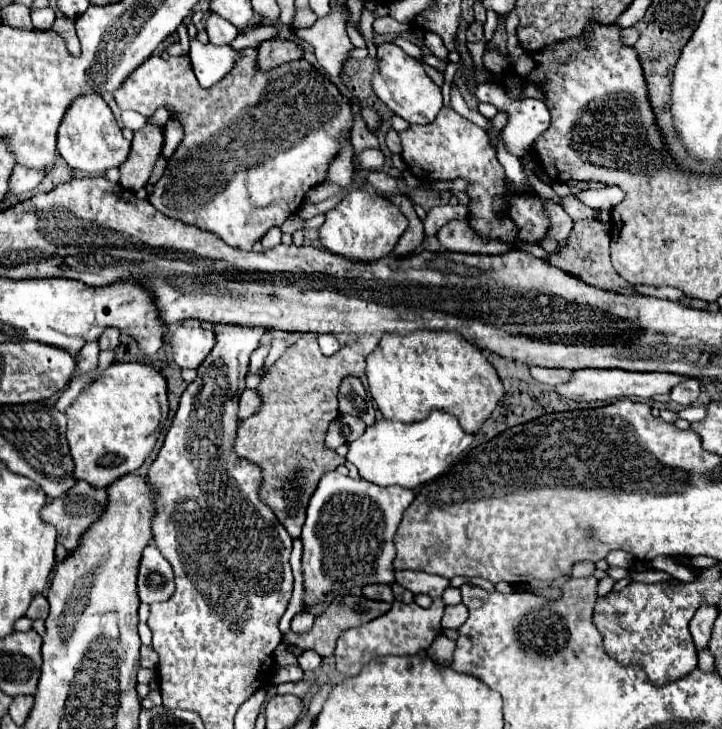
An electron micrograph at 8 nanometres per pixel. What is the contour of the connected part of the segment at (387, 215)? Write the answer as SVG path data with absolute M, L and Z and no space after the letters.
M353 189L333 211L325 213L325 223L319 227L319 241L323 249L333 255L341 255L355 263L373 263L393 251L405 229L407 219L403 213L399 213L397 205L387 199Z

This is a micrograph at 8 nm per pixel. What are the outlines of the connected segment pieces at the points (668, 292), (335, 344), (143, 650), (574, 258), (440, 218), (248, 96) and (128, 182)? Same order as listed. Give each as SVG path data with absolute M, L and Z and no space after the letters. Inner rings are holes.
M635 287L639 293L643 295L651 295L651 297L659 297L659 299L671 299L671 301L679 301L683 299L685 295L679 293L679 289L673 289L673 287Z
M319 335L319 347L321 347L321 353L327 355L327 357L341 349L339 341L333 335Z
M142 645L140 648L140 666L147 669L155 669L158 665L159 657L153 647Z
M599 219L593 221L577 221L573 227L571 237L567 239L567 245L561 247L561 253L549 257L549 265L563 269L565 273L579 275L585 283L601 289L617 289L617 287L631 287L623 277L619 277L611 265L609 259L609 243L611 243L611 225L603 223Z
M443 205L443 207L433 207L423 225L425 225L425 235L433 237L437 231L449 221L449 219L467 219L467 207L463 205Z
M245 47L239 51L239 57L235 59L235 65L233 69L219 81L215 83L211 89L203 89L199 83L197 83L197 77L191 69L191 59L187 53L181 53L181 55L169 55L169 59L163 59L159 55L151 55L145 63L139 65L139 69L135 69L123 83L121 87L113 93L115 97L115 103L119 105L119 109L131 109L131 111L137 111L141 115L153 115L159 107L165 107L169 111L169 119L173 121L179 121L183 125L183 141L179 143L177 151L173 153L173 157L169 157L169 163L161 175L161 179L155 183L153 187L153 193L149 195L149 203L159 209L163 215L171 217L171 219L179 219L183 223L191 223L195 227L203 227L205 231L209 233L215 233L221 241L225 241L229 247L237 247L237 249L243 249L243 251L251 251L253 243L255 241L261 241L261 237L271 229L271 227L281 227L283 221L293 215L303 199L305 199L305 193L315 187L315 185L321 185L325 179L327 179L327 171L329 171L329 165L333 163L333 159L339 155L341 151L341 139L343 137L351 137L351 127L353 127L353 103L341 95L341 91L321 73L317 73L317 69L305 61L305 59L297 59L297 61L289 61L289 63L283 63L279 67L273 67L269 71L261 71L257 65L257 47Z
M147 123L143 129L139 129L133 137L129 157L121 163L121 177L119 183L125 189L139 191L145 187L155 161L161 155L163 147L163 129L157 125Z

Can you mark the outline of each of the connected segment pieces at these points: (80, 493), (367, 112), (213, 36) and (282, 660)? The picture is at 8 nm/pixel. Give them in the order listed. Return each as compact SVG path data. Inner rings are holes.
M77 481L65 497L47 499L41 517L43 523L57 529L57 543L67 551L79 545L81 533L103 513L107 505L107 491L95 489L85 481Z
M361 107L361 119L365 121L365 125L367 125L367 129L371 133L375 133L381 127L381 123L383 123L381 115L373 107Z
M213 13L209 15L205 29L207 29L209 41L213 45L229 45L237 37L237 27L233 23L229 23L227 19L213 15Z
M281 642L274 651L274 659L280 666L297 665L297 657L287 651L287 646Z

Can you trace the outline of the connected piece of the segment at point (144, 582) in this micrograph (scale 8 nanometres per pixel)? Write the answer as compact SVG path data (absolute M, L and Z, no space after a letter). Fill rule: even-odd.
M153 543L143 551L137 585L139 585L141 603L147 605L155 601L167 601L175 591L173 569Z

